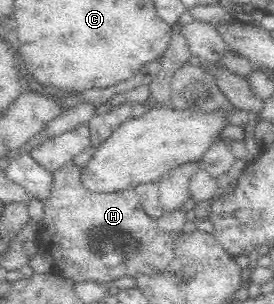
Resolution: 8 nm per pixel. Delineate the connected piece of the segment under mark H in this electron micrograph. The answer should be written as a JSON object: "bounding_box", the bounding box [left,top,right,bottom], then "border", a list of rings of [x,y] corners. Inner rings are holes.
{"bounding_box":[39,161,175,284],"border":[[[70,161],[55,170],[52,194],[50,198],[43,201],[44,215],[39,224],[41,247],[53,256],[56,268],[60,268],[61,274],[74,282],[90,280],[106,284],[113,284],[122,276],[164,270],[168,262],[174,258],[175,239],[172,239],[169,233],[160,230],[157,219],[144,212],[135,189],[130,188],[112,193],[88,191],[82,183],[84,169],[85,167],[76,166]]]}

